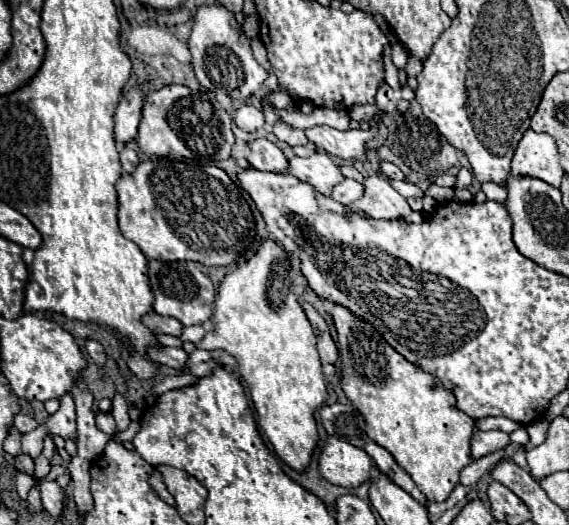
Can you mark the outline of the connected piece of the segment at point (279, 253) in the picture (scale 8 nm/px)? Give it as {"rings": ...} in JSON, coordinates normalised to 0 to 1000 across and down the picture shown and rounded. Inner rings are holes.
{"rings":[[[473,455],[462,459],[455,478],[438,497],[424,501],[409,520],[402,520],[385,543],[378,592],[371,604],[374,627],[360,634],[360,642],[346,653],[346,665],[360,669],[392,665],[417,684],[420,710],[438,737],[462,825],[476,840],[483,863],[515,897],[536,901],[536,893],[547,882],[550,855],[561,840],[554,779],[561,779],[571,768],[575,737],[571,737],[571,718],[564,707],[564,684],[554,665],[557,638],[547,615],[536,608],[536,596],[529,592],[529,581],[515,558],[515,531],[522,524],[529,520],[511,505],[504,478],[483,459],[473,459]]]}

